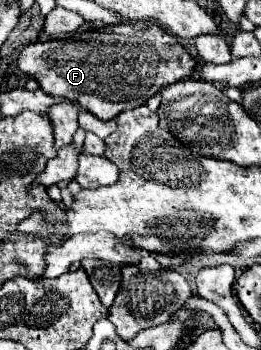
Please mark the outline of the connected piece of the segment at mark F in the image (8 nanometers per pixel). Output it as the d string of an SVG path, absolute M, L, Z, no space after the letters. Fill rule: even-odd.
M149 20L121 22L103 30L79 32L71 40L37 42L23 48L19 68L33 76L41 90L77 102L101 120L113 120L123 110L137 108L163 86L187 80L195 74L193 56L179 40Z

